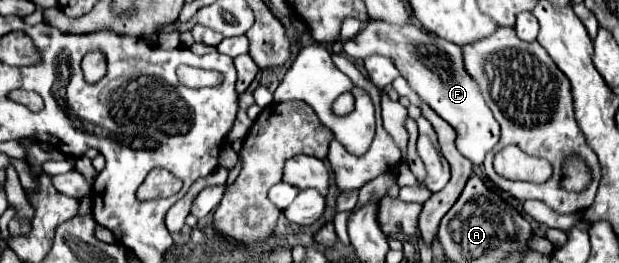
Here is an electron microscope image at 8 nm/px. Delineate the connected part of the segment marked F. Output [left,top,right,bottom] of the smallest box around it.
[344,20,500,166]

